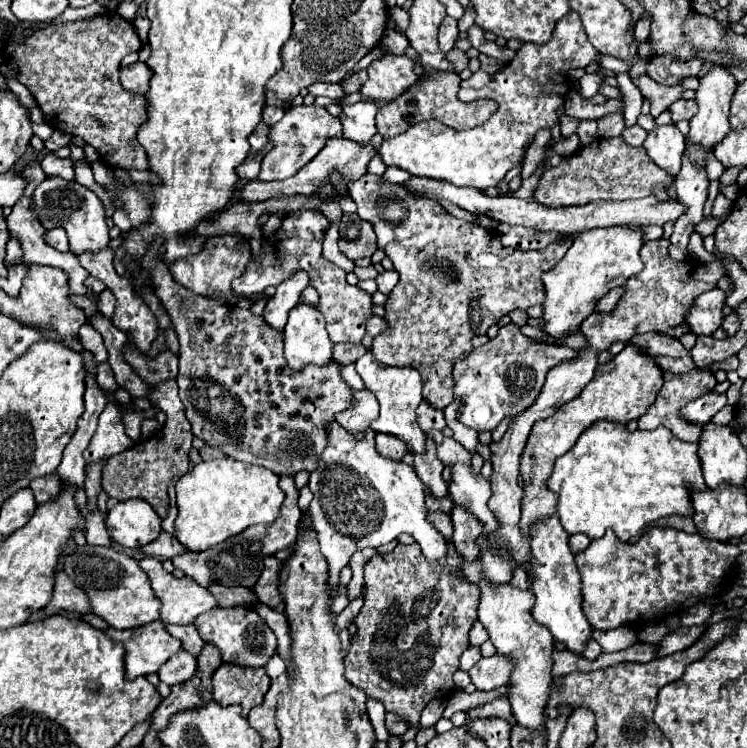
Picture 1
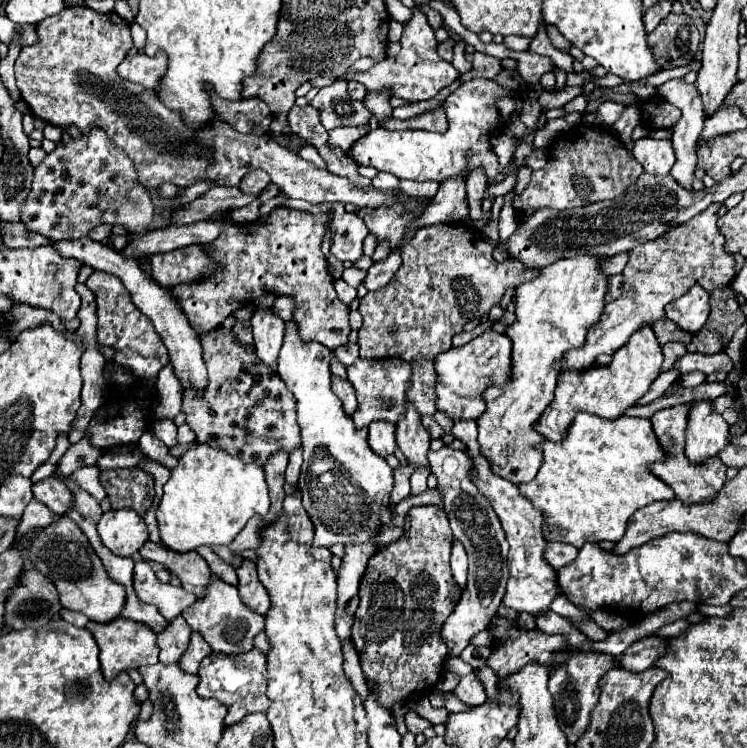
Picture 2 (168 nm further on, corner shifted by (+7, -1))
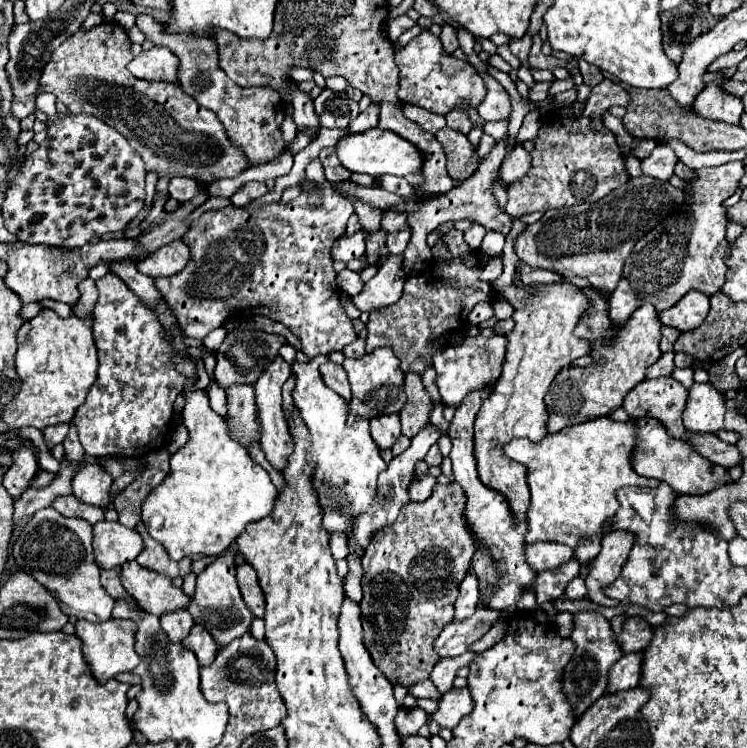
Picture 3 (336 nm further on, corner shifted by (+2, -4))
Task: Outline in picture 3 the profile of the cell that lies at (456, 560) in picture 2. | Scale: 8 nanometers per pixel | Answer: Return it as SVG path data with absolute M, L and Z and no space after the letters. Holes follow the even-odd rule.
M467 572L463 578L463 584L459 586L459 596L455 602L455 620L463 620L475 612L479 600L479 590L477 590L477 578Z

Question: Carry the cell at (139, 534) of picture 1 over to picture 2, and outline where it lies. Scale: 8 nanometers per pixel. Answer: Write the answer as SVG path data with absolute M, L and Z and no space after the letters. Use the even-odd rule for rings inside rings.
M110 509L98 521L98 533L102 543L120 557L130 557L140 551L140 547L148 541L148 531L132 509Z

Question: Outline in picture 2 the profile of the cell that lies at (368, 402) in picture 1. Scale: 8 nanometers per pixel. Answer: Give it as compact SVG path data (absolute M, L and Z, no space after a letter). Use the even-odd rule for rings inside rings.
M332 375L332 391L340 397L340 401L344 405L344 411L348 415L352 415L354 413L354 407L358 405L356 403L356 395L354 395L354 387L346 379L342 379L338 375Z

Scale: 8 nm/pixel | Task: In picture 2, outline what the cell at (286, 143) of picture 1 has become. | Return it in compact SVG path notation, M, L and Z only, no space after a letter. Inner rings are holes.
M250 171L246 173L246 177L242 177L238 187L246 195L258 195L268 183L270 183L270 177L266 171Z

